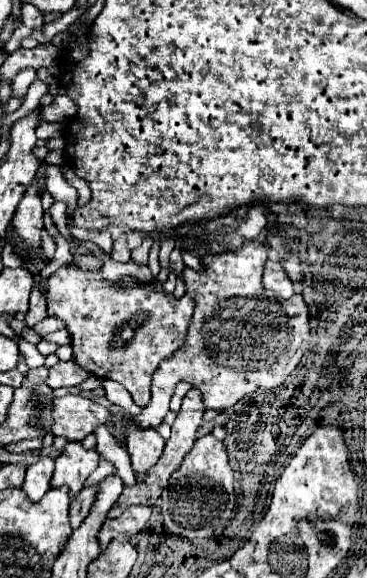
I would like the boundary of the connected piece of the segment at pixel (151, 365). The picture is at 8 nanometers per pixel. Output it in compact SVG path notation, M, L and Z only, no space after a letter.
M75 267L59 269L47 281L47 315L57 317L65 323L71 335L73 363L101 379L113 379L121 383L141 409L147 407L151 399L151 375L165 357L173 355L185 343L194 306L191 297L183 295L181 299L175 299L173 295L163 295L149 283L139 283L131 291L123 293L113 289L113 281L101 281L99 273L85 275Z

